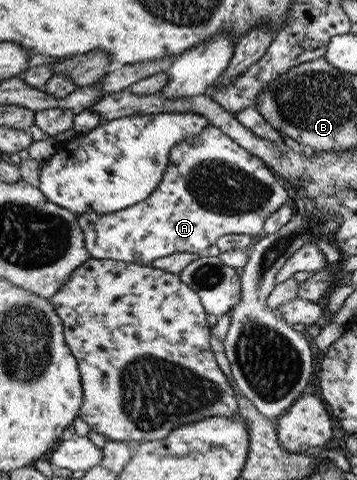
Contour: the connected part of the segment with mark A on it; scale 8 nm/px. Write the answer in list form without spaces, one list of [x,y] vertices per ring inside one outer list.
[[[206,125],[198,136],[174,144],[160,184],[149,198],[118,213],[85,213],[77,216],[85,235],[86,249],[94,259],[109,259],[150,265],[158,258],[177,252],[203,256],[216,240],[226,234],[246,234],[258,239],[266,220],[291,198],[282,180],[260,157],[242,148],[233,138],[214,125]]]

